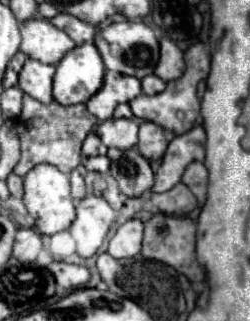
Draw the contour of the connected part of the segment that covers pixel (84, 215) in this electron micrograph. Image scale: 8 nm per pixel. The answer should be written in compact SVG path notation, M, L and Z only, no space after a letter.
M87 195L77 205L77 217L69 227L69 233L77 241L77 253L91 257L103 245L111 223L115 221L115 209L95 195Z

